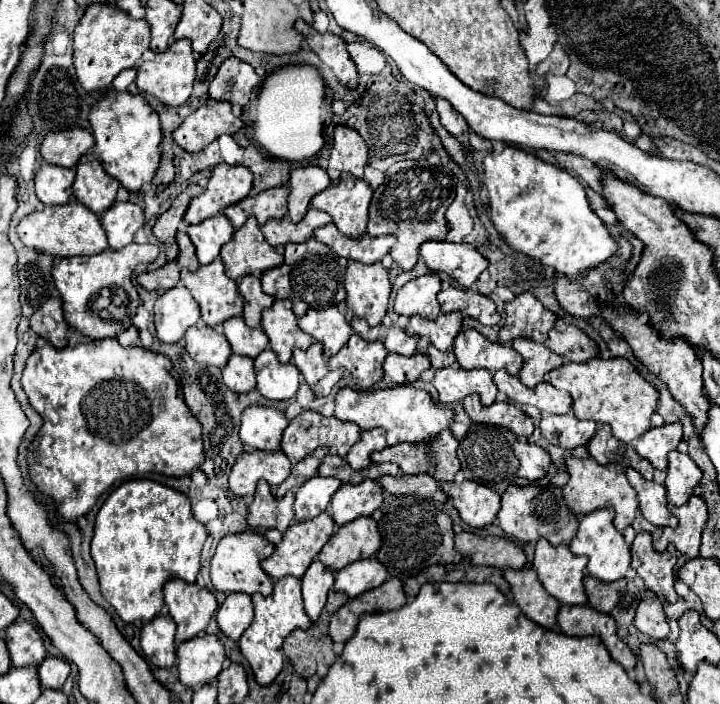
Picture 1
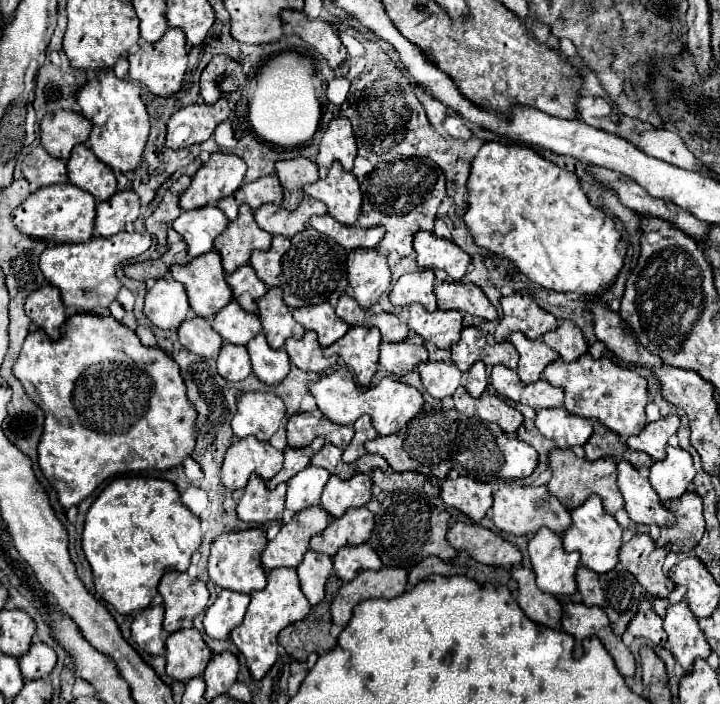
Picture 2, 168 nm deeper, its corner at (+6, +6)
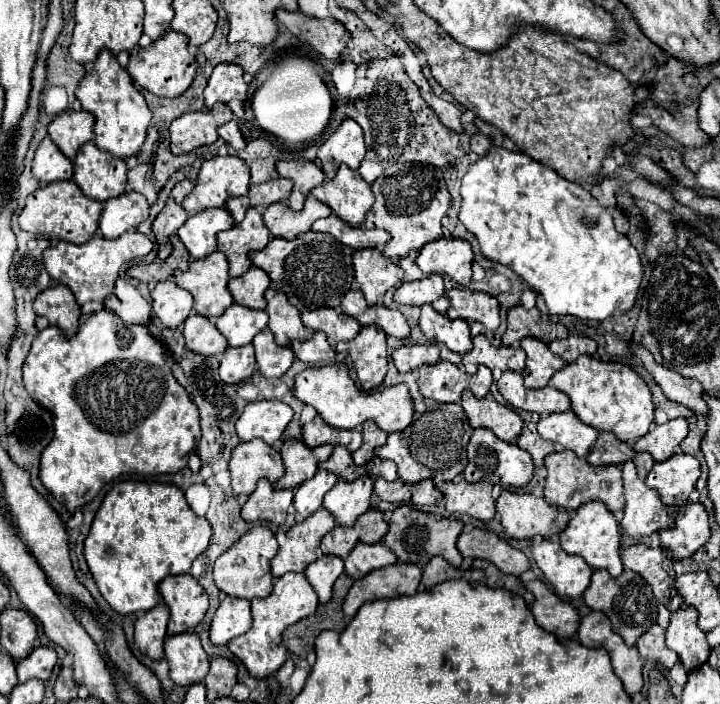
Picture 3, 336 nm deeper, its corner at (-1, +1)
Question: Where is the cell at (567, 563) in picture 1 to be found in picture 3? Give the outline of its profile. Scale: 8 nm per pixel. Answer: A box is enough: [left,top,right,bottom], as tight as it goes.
[533,541,593,599]

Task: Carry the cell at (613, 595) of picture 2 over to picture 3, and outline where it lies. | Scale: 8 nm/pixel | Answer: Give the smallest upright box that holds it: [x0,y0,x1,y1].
[583,569,657,645]

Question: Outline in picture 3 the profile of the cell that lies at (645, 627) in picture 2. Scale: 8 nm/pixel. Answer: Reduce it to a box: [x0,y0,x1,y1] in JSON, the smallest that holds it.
[637,623,677,669]

